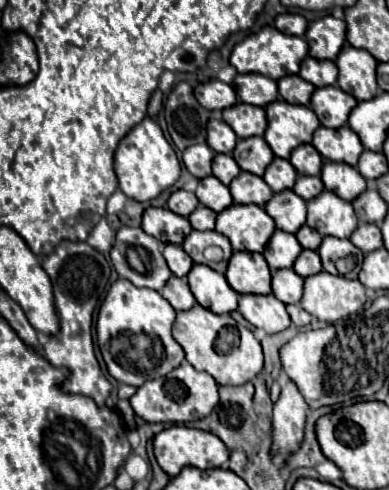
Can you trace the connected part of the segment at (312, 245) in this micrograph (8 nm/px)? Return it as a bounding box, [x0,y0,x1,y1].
[296,226,322,250]

